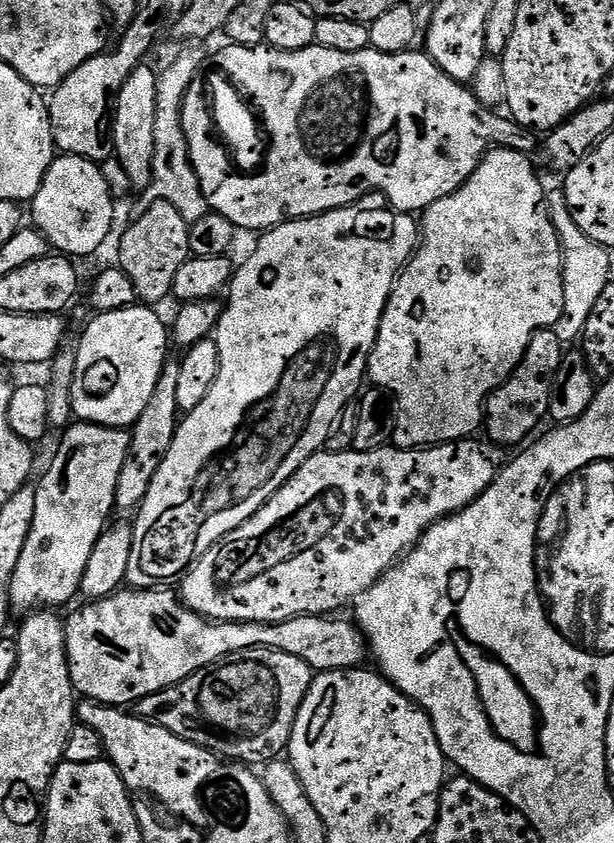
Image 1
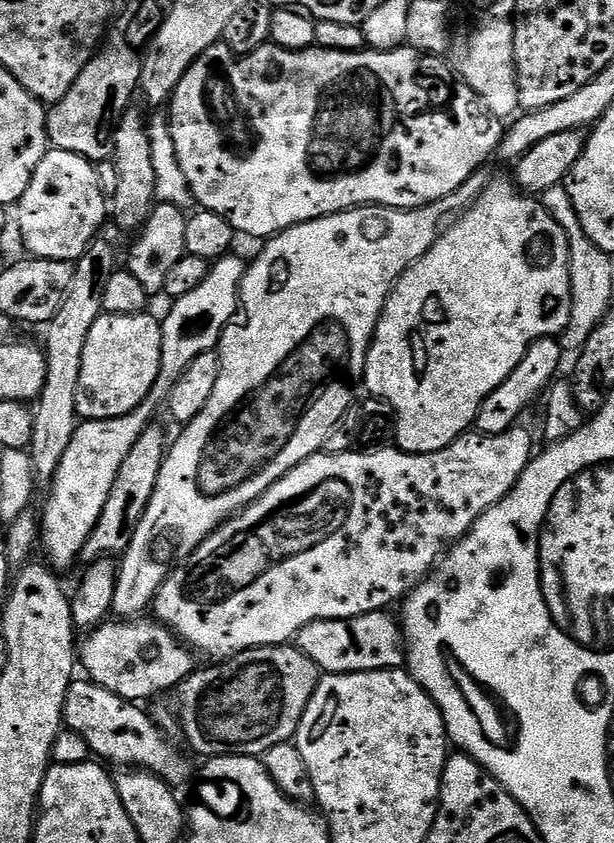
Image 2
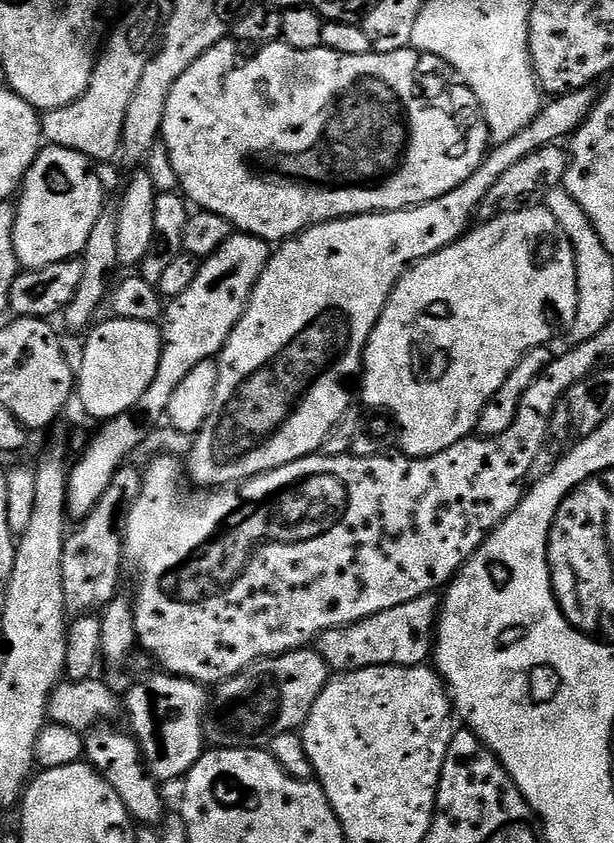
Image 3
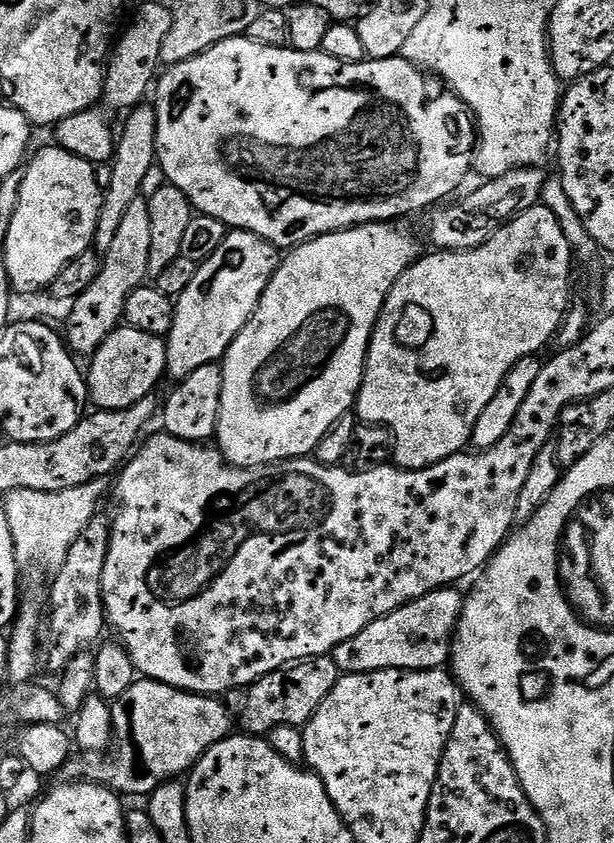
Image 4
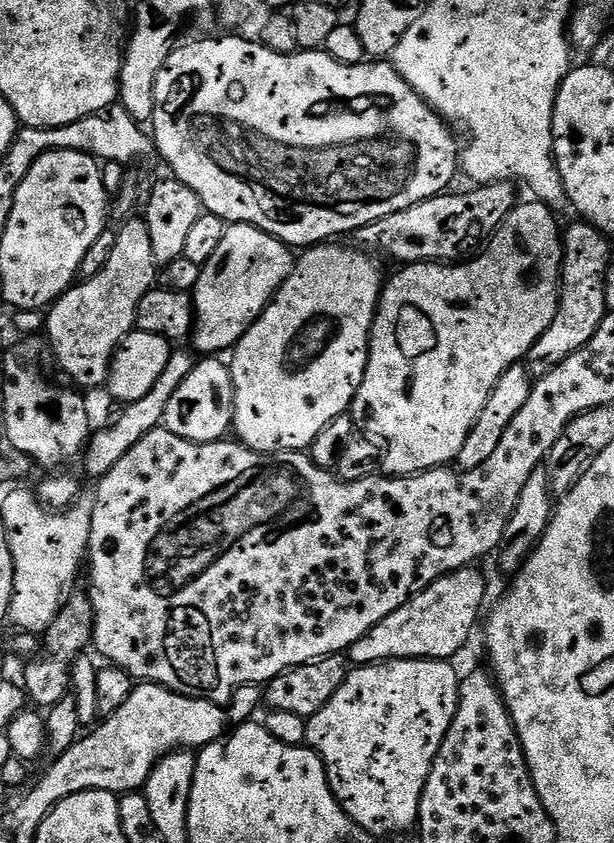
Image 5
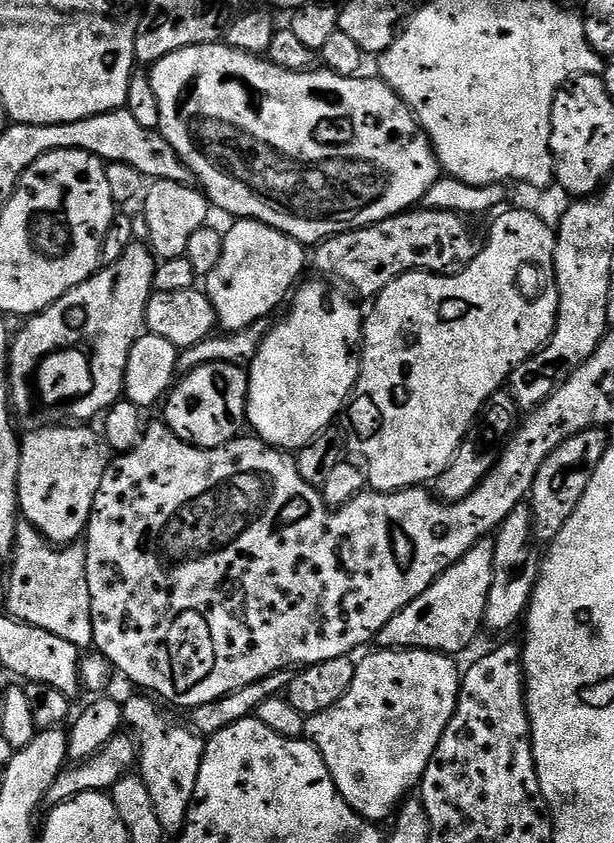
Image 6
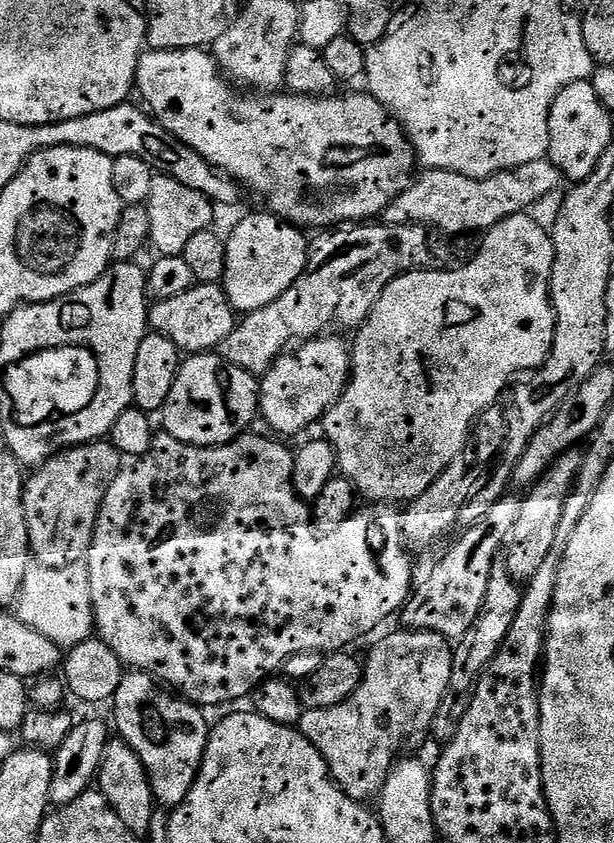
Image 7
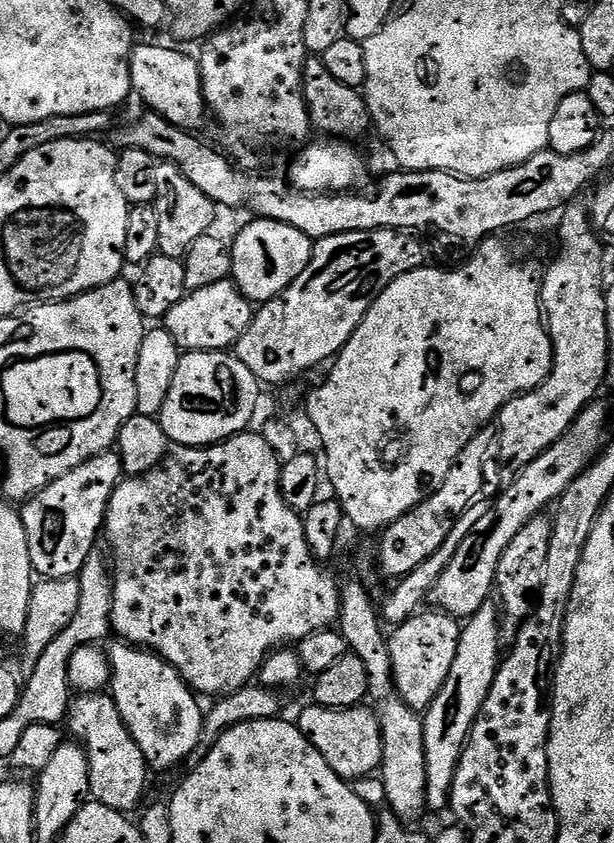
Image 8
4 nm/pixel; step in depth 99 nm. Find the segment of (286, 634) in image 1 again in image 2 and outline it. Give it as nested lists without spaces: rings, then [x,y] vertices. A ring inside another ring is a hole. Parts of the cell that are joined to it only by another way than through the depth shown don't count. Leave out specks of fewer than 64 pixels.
[[[387,611],[371,612],[354,618],[319,620],[306,625],[295,638],[295,647],[300,649],[321,673],[330,676],[377,672],[387,668],[404,668],[406,645],[401,625]],[[140,618],[135,622],[105,622],[87,633],[85,640],[88,641],[85,644],[83,641],[82,644],[82,668],[88,671],[85,672],[87,679],[106,690],[116,692],[123,700],[129,702],[144,702],[140,700],[154,695],[155,692],[164,692],[167,688],[175,689],[180,681],[191,676],[194,671],[193,653],[163,624],[159,622],[147,624],[146,621],[147,619]]]

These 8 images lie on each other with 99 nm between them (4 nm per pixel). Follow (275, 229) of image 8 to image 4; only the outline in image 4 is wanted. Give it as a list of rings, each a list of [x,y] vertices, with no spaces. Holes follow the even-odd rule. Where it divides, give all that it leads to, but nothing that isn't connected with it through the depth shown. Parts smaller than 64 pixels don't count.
[[[239,230],[229,231],[222,246],[218,246],[218,250],[214,250],[214,254],[206,258],[206,262],[198,265],[190,286],[186,286],[186,290],[175,297],[174,326],[170,326],[166,337],[166,376],[169,381],[185,380],[187,376],[194,374],[194,370],[202,370],[202,366],[223,361],[234,338],[244,329],[246,322],[254,314],[281,259],[281,253],[276,245],[262,239],[258,234]]]

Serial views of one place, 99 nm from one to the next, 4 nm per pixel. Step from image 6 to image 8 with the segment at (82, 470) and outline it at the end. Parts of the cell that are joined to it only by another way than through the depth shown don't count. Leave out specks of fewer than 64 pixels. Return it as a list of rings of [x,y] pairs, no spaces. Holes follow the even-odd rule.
[[[109,450],[82,462],[82,466],[74,466],[70,474],[62,474],[62,478],[50,482],[50,486],[43,488],[23,505],[26,538],[30,542],[30,562],[37,577],[45,581],[79,577],[82,566],[86,566],[86,558],[90,558],[97,547],[96,539],[101,539],[108,503],[124,475],[124,463],[120,460],[119,451]]]

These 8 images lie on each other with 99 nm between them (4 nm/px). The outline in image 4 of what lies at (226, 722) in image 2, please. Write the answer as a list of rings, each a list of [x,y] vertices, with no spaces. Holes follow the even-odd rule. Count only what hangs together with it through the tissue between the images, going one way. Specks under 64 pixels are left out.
[[[331,655],[313,656],[310,660],[298,660],[294,664],[266,674],[261,680],[256,680],[247,689],[248,697],[244,700],[244,713],[238,716],[238,724],[249,736],[267,737],[278,726],[295,724],[303,726],[309,718],[322,706],[322,702],[334,690],[340,681],[342,673],[332,660]]]

